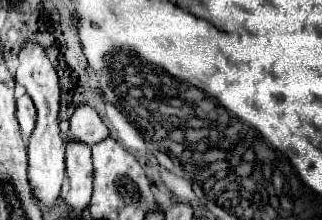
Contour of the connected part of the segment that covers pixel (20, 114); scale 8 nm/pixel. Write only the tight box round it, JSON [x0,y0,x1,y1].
[16,94,36,138]

